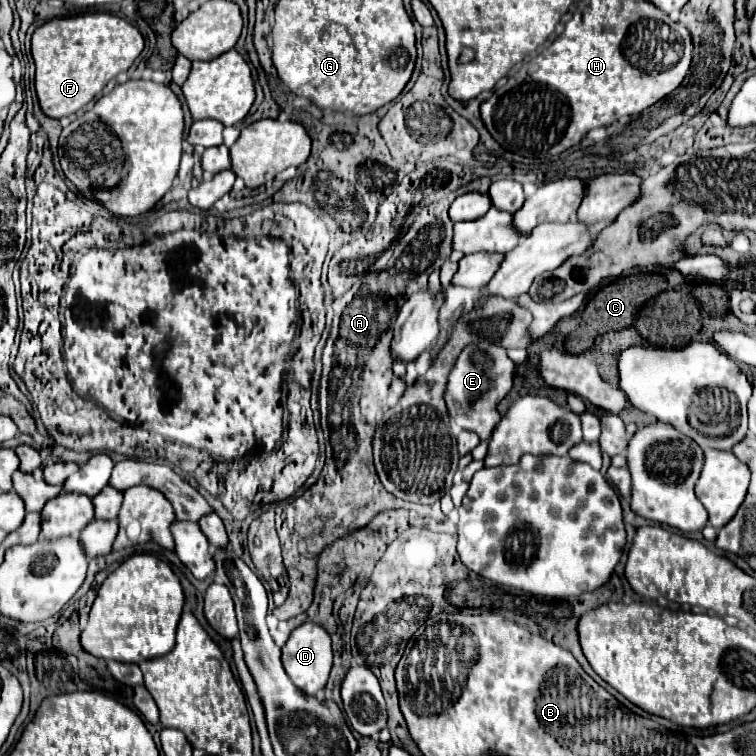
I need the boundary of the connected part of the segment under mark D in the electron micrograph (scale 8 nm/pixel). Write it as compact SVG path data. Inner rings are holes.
M304 622L302 626L298 626L288 642L282 648L282 666L286 670L286 674L290 676L290 680L308 696L316 696L328 682L330 676L330 668L332 668L332 648L330 648L330 634L314 624L314 622Z

